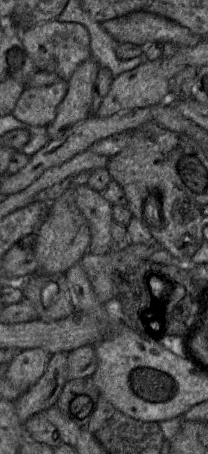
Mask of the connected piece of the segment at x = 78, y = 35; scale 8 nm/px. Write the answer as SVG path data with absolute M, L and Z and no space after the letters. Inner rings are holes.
M52 19L20 31L20 37L37 70L55 73L62 79L69 79L82 62L92 57L89 32L80 23Z

